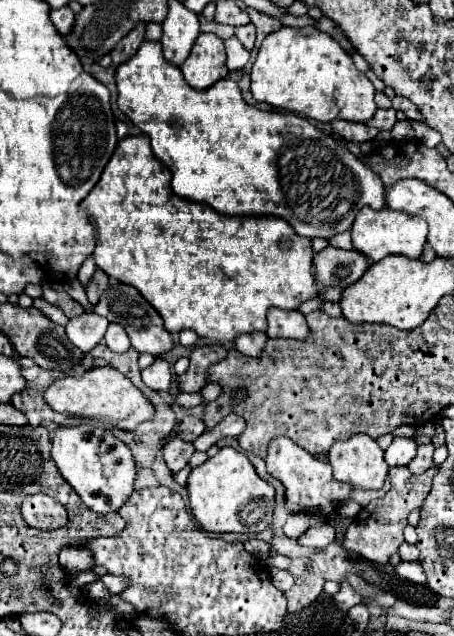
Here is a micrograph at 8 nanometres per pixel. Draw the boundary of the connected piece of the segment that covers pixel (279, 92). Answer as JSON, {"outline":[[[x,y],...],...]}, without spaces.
{"outline":[[[281,27],[263,39],[251,69],[251,93],[255,101],[321,123],[333,119],[365,123],[377,111],[373,83],[357,71],[353,59],[331,35],[315,27]]]}

